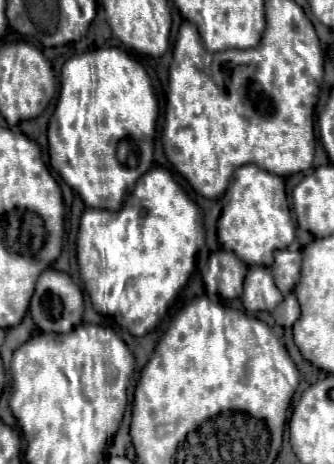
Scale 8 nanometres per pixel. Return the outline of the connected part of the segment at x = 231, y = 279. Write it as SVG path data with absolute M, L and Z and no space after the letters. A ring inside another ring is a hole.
M221 249L210 253L202 270L199 264L199 271L209 298L213 297L213 291L223 300L243 294L247 266L233 252Z

